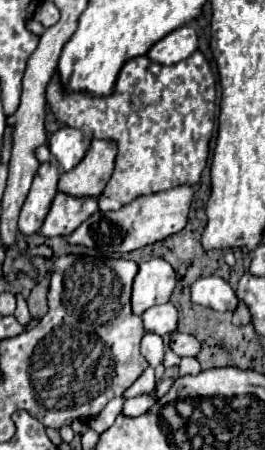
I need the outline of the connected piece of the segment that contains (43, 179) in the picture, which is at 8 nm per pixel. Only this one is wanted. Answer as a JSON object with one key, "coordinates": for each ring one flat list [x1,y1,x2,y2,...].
{"coordinates":[[42,163,34,183,30,187,30,193,26,197,26,203,20,211,18,229,22,235,34,235,40,231,46,211,50,211,50,203,54,201,54,195,58,193,58,179,60,179,60,167,54,163]]}

